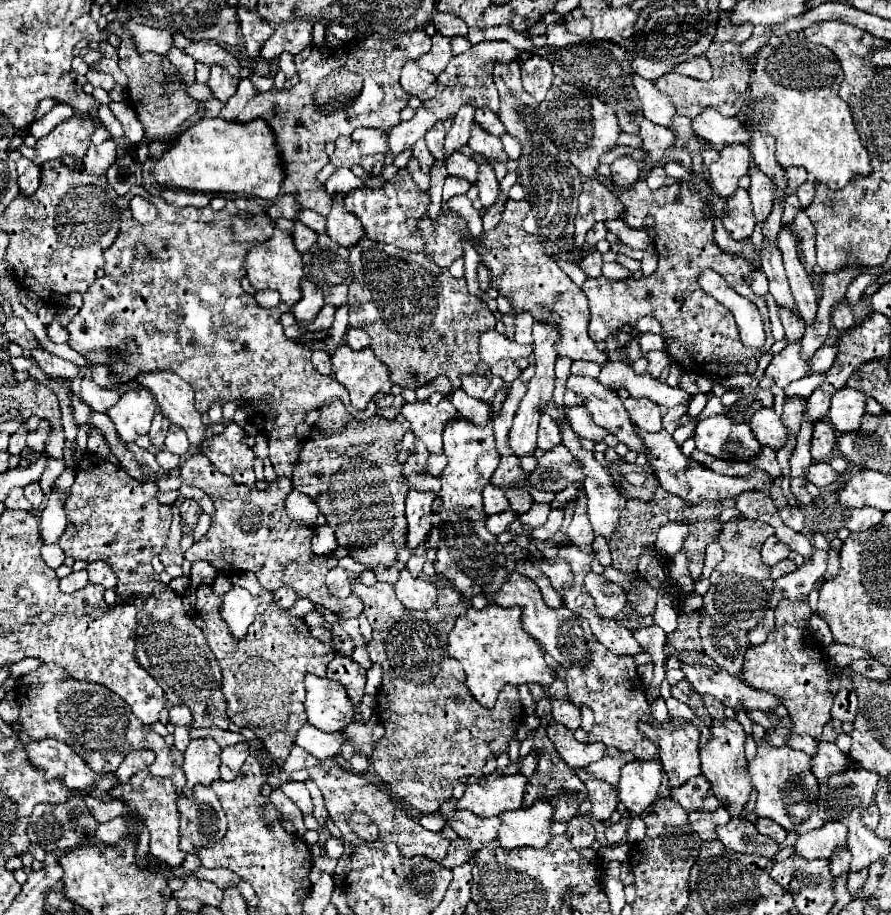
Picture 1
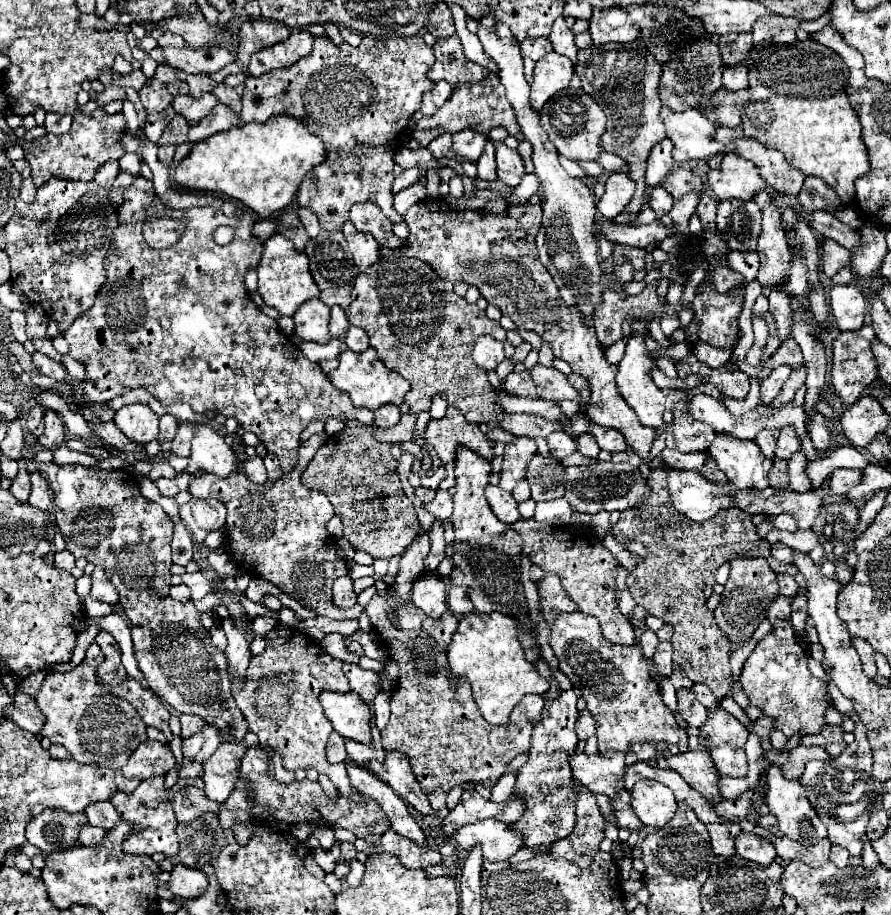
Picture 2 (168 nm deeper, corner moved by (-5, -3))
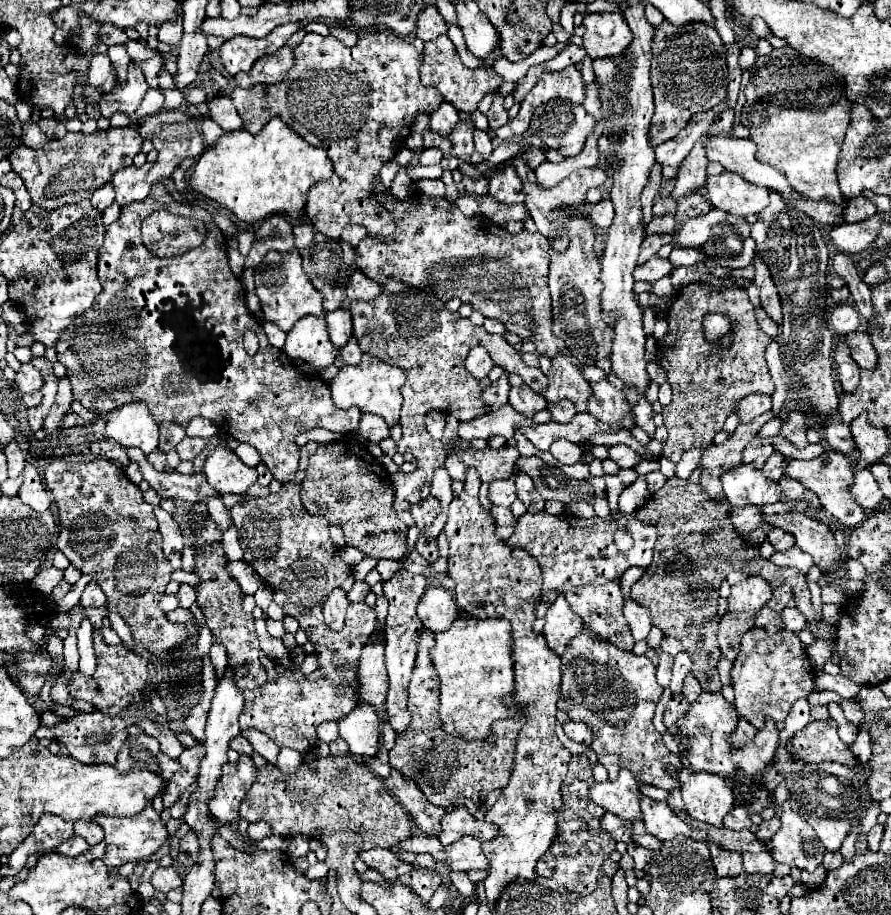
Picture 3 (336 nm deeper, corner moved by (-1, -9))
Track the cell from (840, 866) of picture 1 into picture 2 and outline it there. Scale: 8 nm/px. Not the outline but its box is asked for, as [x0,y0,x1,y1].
[830,846,848,868]

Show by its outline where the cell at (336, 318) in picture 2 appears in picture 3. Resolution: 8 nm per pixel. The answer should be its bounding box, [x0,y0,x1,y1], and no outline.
[326,308,352,348]

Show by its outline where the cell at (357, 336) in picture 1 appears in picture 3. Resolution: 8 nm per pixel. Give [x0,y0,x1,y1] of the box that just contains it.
[340,336,362,364]

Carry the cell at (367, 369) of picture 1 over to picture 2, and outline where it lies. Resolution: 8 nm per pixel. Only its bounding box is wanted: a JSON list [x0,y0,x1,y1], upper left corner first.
[328,348,410,410]

